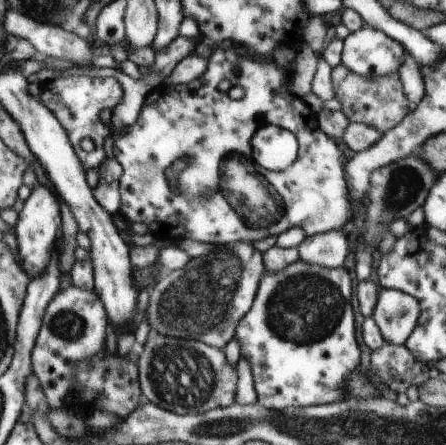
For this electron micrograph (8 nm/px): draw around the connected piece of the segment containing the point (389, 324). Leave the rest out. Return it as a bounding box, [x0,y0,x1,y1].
[371,288,420,345]

